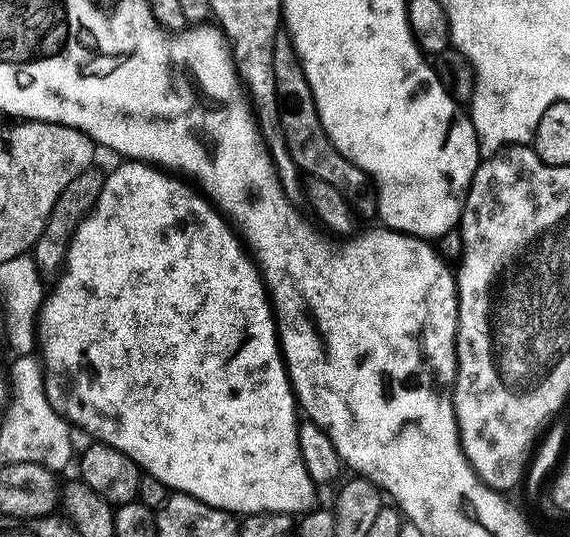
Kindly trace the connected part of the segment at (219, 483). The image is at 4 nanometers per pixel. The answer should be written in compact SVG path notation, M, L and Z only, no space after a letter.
M121 162L121 165L112 173L106 175L103 182L103 190L99 194L97 201L89 209L88 216L78 224L73 231L73 236L69 240L69 251L65 254L65 263L56 277L57 285L53 289L48 289L47 295L41 304L40 313L36 319L36 343L39 345L39 361L43 369L45 380L45 393L51 402L51 406L60 416L64 416L70 425L78 424L81 428L86 428L89 432L94 432L96 439L102 444L109 444L113 448L118 448L123 454L127 454L141 469L142 473L159 478L174 493L194 496L211 506L221 508L230 514L248 514L250 512L287 512L290 514L301 514L306 510L312 509L313 490L315 483L308 476L301 461L300 447L297 445L297 428L299 423L299 408L295 403L293 386L289 382L289 374L285 370L285 362L281 358L281 349L277 343L277 330L272 315L271 305L263 285L257 265L247 255L242 241L234 234L224 216L209 203L208 199L196 187L190 186L184 179L174 178L168 171L156 166L150 166L144 162Z

